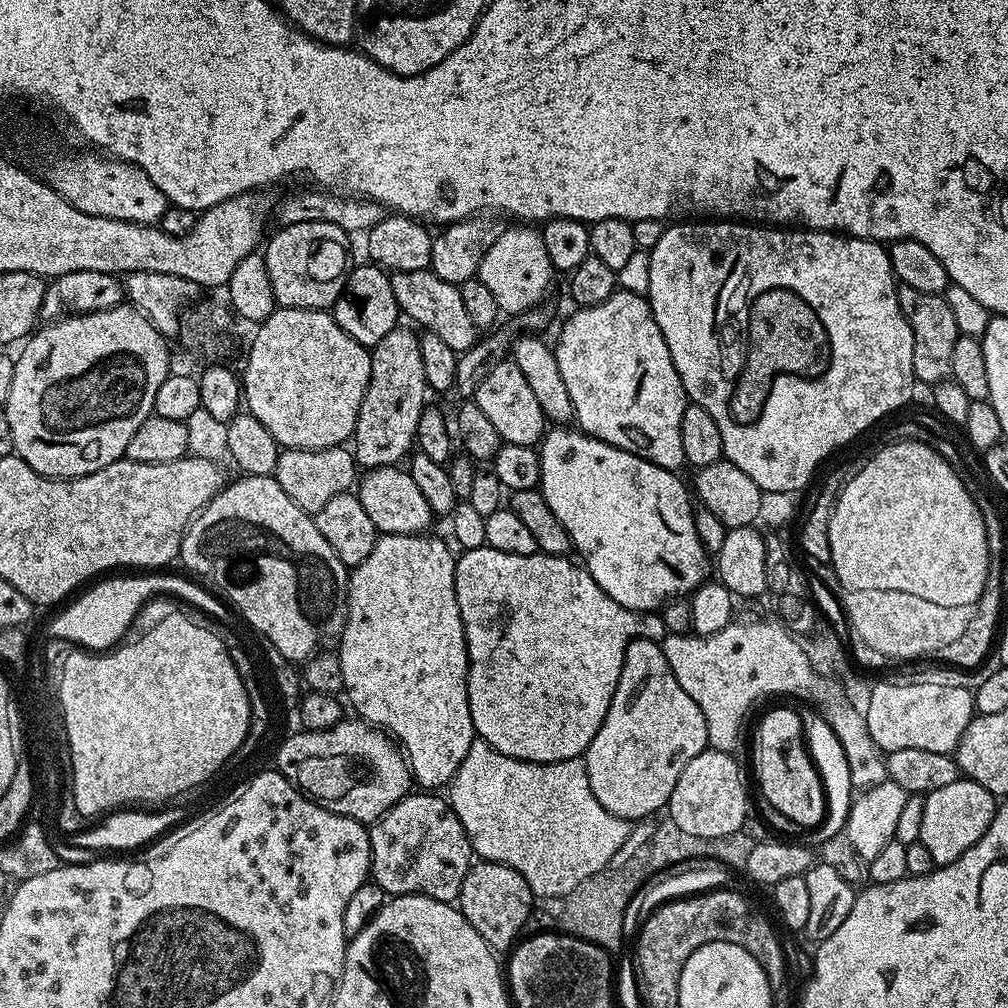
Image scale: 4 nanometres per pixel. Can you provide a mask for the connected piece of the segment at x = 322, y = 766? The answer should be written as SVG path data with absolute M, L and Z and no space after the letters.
M345 718L341 720L339 724L330 726L330 730L318 730L317 732L296 730L293 736L288 736L281 742L280 749L276 752L276 764L274 764L274 768L275 771L281 772L291 784L295 784L305 796L317 802L322 802L324 807L330 809L332 812L337 812L343 816L349 816L361 822L375 822L379 820L380 817L389 812L403 796L409 795L410 789L414 784L412 770L408 766L403 751L398 747L397 741L389 736L387 732L359 718Z

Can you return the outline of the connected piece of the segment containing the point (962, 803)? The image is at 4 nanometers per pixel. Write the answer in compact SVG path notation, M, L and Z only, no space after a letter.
M961 778L950 782L950 786L938 786L938 790L924 796L919 843L930 850L930 858L934 858L936 865L954 862L986 834L997 807L997 797L973 780Z

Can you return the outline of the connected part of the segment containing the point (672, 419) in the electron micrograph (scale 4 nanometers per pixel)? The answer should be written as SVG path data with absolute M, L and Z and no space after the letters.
M615 290L600 305L577 307L574 312L561 326L560 337L554 340L554 351L558 358L558 371L562 373L566 391L570 393L572 414L579 431L646 458L659 468L683 469L684 387L678 378L678 370L674 370L670 346L666 346L666 338L662 338L662 330L658 330L658 322L654 322L647 299L639 292Z

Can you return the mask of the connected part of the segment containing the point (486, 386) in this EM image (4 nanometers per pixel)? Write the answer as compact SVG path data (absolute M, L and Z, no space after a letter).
M511 359L503 360L488 371L482 382L478 382L474 399L482 414L486 414L487 420L494 425L494 430L503 443L536 448L543 440L546 421L542 414L542 406L538 406L522 370L518 370L518 366L513 364Z

